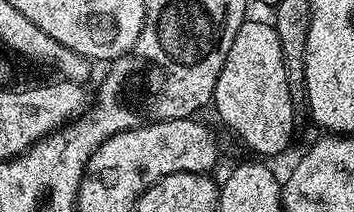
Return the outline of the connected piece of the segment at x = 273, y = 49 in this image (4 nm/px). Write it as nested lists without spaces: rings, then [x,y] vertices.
[[[246,19],[239,30],[231,38],[231,50],[227,50],[227,62],[223,62],[223,70],[219,74],[219,82],[215,82],[215,90],[211,101],[217,107],[217,116],[250,148],[258,152],[258,157],[277,156],[289,144],[293,136],[293,111],[295,105],[287,90],[287,74],[283,66],[283,49],[279,46],[279,34],[272,23],[261,20]]]

